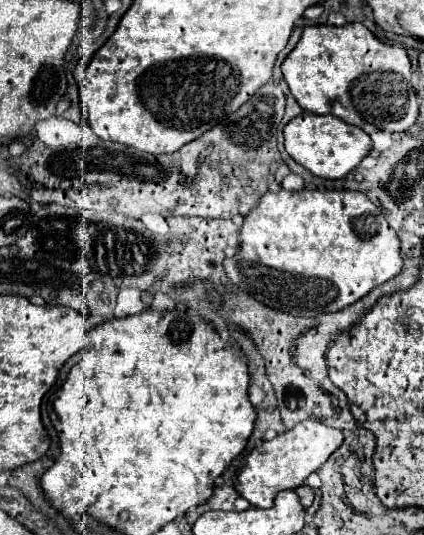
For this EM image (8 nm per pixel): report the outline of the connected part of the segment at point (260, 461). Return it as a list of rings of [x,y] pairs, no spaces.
[[[314,419],[302,421],[294,429],[276,435],[272,441],[264,441],[260,447],[248,453],[246,467],[238,475],[236,491],[246,501],[250,501],[250,505],[268,509],[272,507],[274,497],[280,491],[300,487],[310,473],[318,471],[328,461],[328,457],[342,445],[342,441],[344,441],[342,431],[318,423]]]

